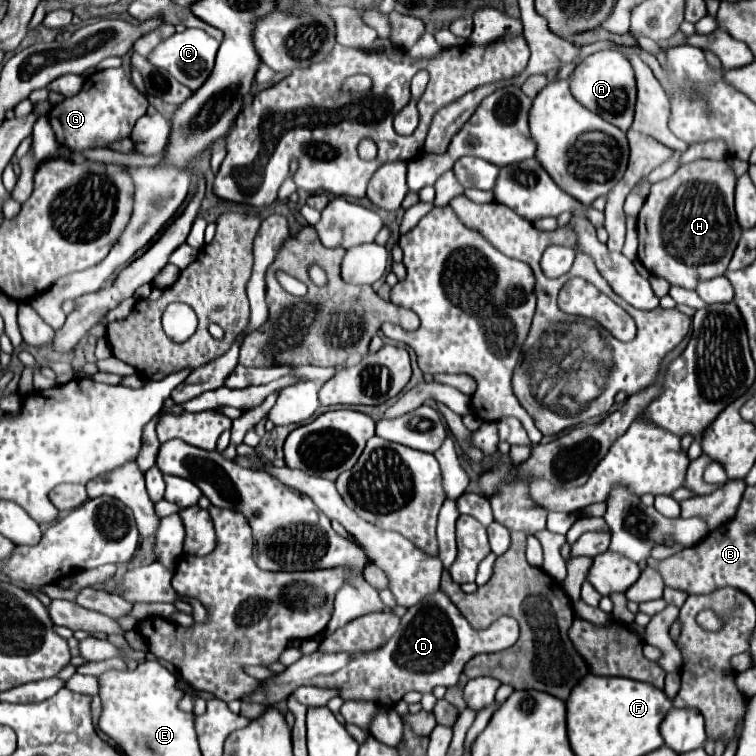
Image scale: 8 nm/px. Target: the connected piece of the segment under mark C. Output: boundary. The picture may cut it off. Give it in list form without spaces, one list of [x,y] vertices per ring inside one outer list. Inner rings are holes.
[[[187,28],[183,32],[173,34],[171,38],[163,40],[149,56],[147,60],[157,66],[157,68],[165,68],[173,78],[177,78],[181,84],[185,84],[189,90],[199,90],[199,86],[205,84],[205,80],[209,78],[213,64],[215,64],[215,54],[217,54],[219,42],[215,38],[211,38],[205,30],[201,28]]]

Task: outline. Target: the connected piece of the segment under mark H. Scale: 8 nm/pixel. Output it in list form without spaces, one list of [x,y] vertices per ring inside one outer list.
[[[697,160],[681,166],[673,176],[651,186],[651,194],[647,196],[637,220],[639,260],[649,270],[649,274],[665,278],[669,284],[677,284],[689,290],[695,290],[695,286],[703,280],[725,274],[743,232],[733,208],[735,182],[737,178],[733,176],[727,162]]]

